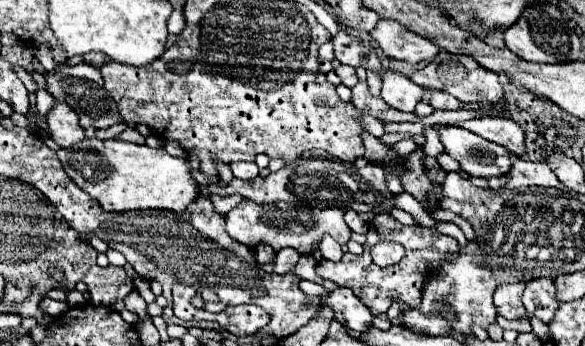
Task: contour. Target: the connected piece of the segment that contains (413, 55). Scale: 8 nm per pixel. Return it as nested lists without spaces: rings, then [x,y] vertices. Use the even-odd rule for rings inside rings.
[[[378,20],[370,36],[376,42],[376,46],[384,50],[386,56],[396,60],[406,60],[412,64],[434,60],[440,52],[440,48],[434,46],[432,40],[420,34],[412,34],[410,30],[402,28],[402,24],[394,20]]]

